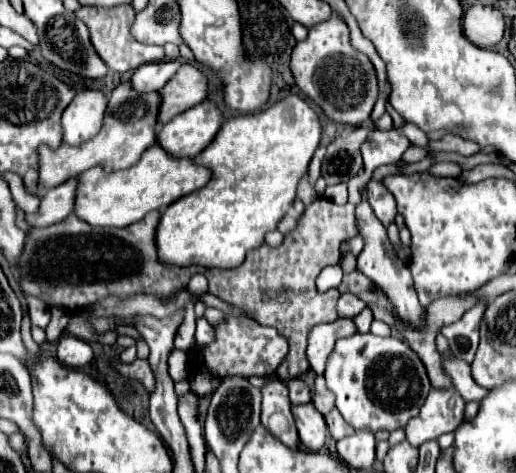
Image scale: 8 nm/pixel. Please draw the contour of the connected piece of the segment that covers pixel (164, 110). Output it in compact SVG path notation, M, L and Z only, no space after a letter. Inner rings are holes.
M182 64L160 90L158 128L206 98L206 76L192 64Z

